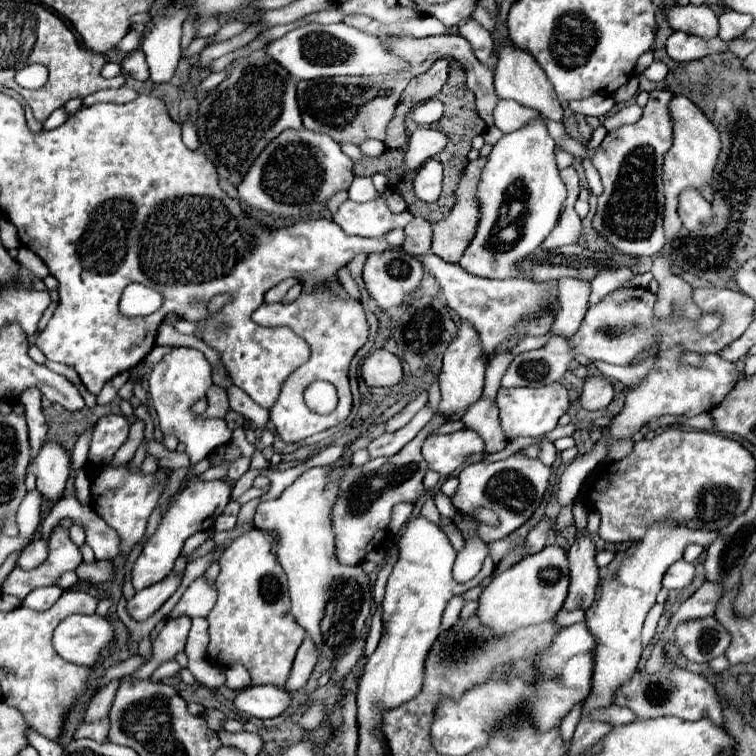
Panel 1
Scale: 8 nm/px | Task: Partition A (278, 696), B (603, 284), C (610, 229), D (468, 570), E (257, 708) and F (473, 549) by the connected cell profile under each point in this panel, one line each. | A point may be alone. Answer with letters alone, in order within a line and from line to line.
A E
B
C
D F

